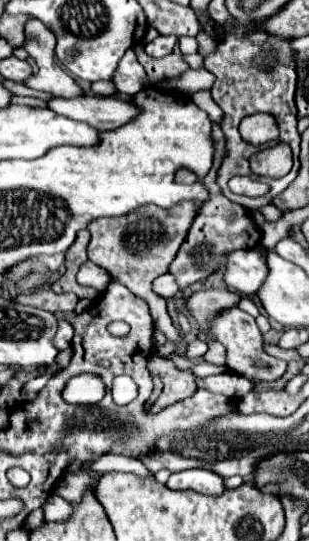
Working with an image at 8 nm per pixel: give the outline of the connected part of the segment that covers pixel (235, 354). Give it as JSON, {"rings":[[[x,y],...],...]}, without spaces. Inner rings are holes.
{"rings":[[[239,307],[221,311],[213,319],[209,335],[211,335],[211,339],[217,339],[217,341],[221,341],[225,345],[225,349],[227,349],[227,365],[229,365],[231,371],[235,371],[239,375],[245,375],[245,377],[249,377],[253,381],[275,381],[275,379],[283,377],[283,373],[287,369],[287,363],[265,353],[265,349],[263,349],[263,337],[261,337],[261,331],[257,329],[255,319],[249,313],[241,311]],[[255,361],[265,361],[269,365],[267,367],[257,367]]]}

